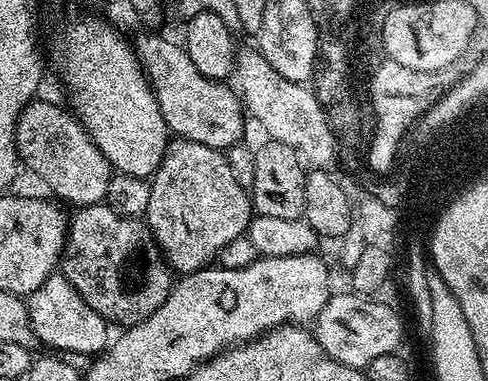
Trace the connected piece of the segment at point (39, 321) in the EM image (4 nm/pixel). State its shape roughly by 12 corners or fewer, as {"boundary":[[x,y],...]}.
{"boundary":[[52,273],[27,304],[50,350],[97,355],[110,326]]}

